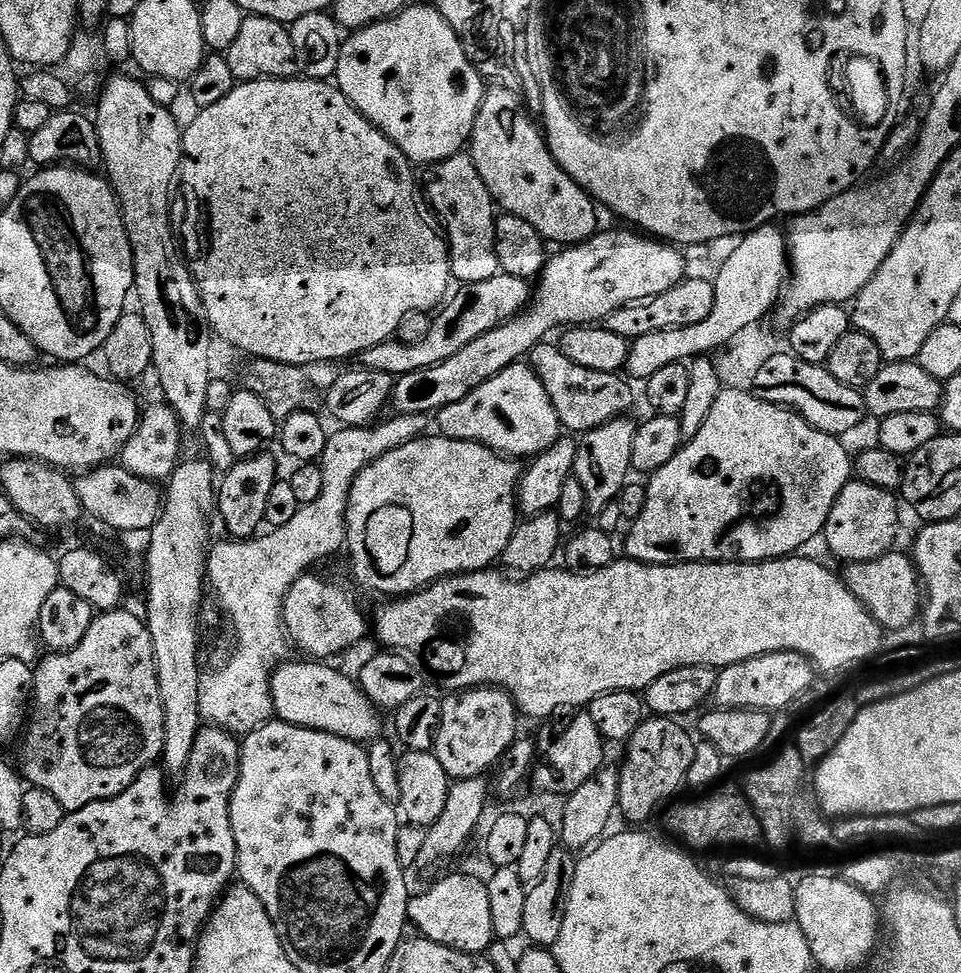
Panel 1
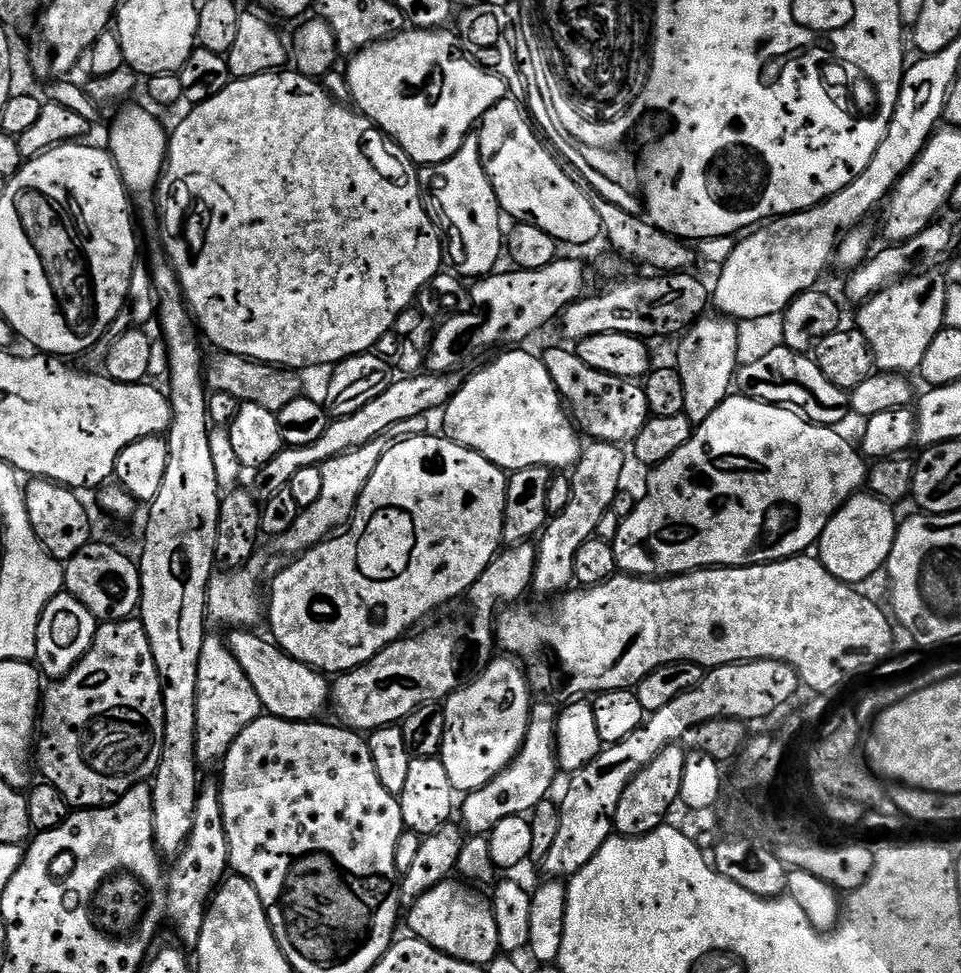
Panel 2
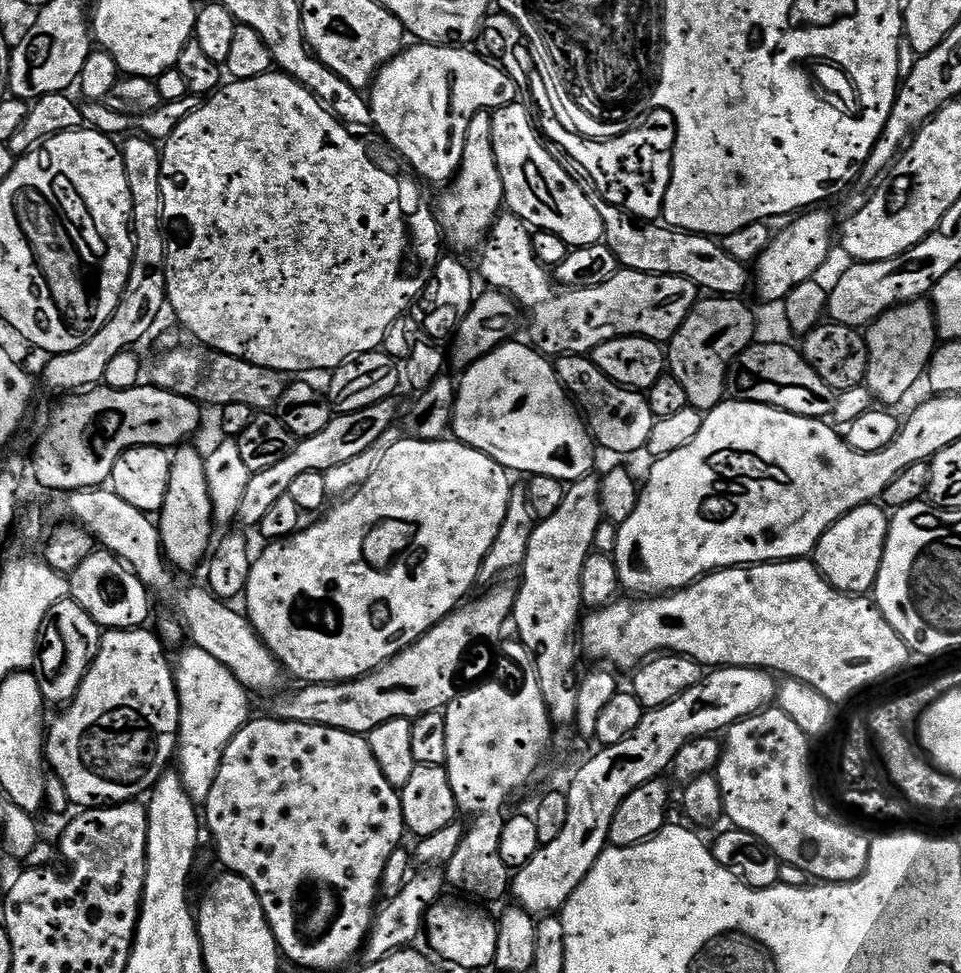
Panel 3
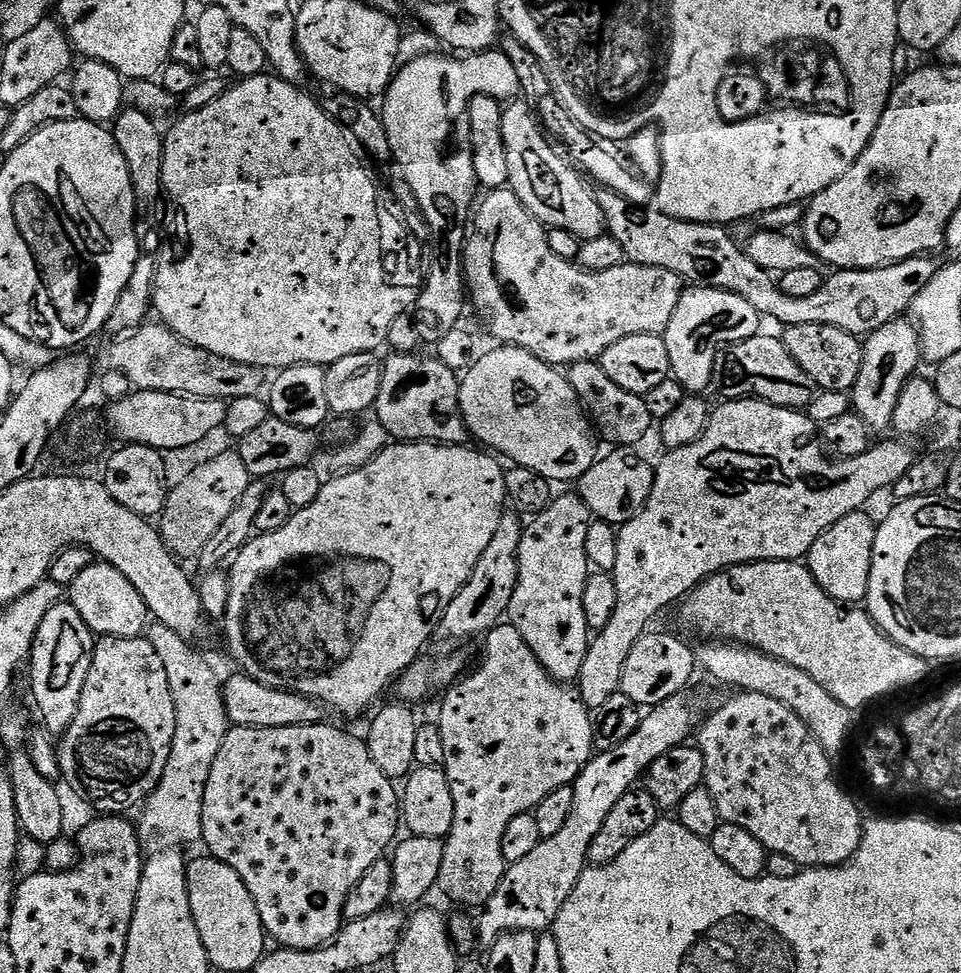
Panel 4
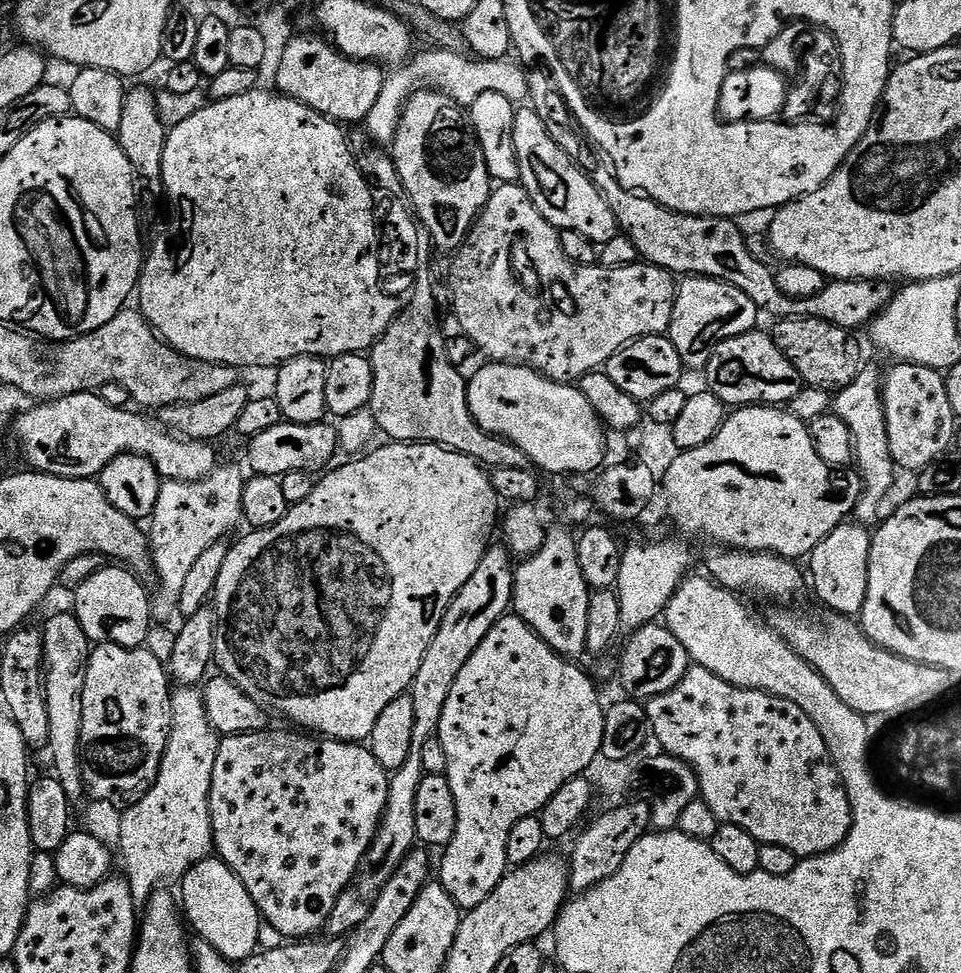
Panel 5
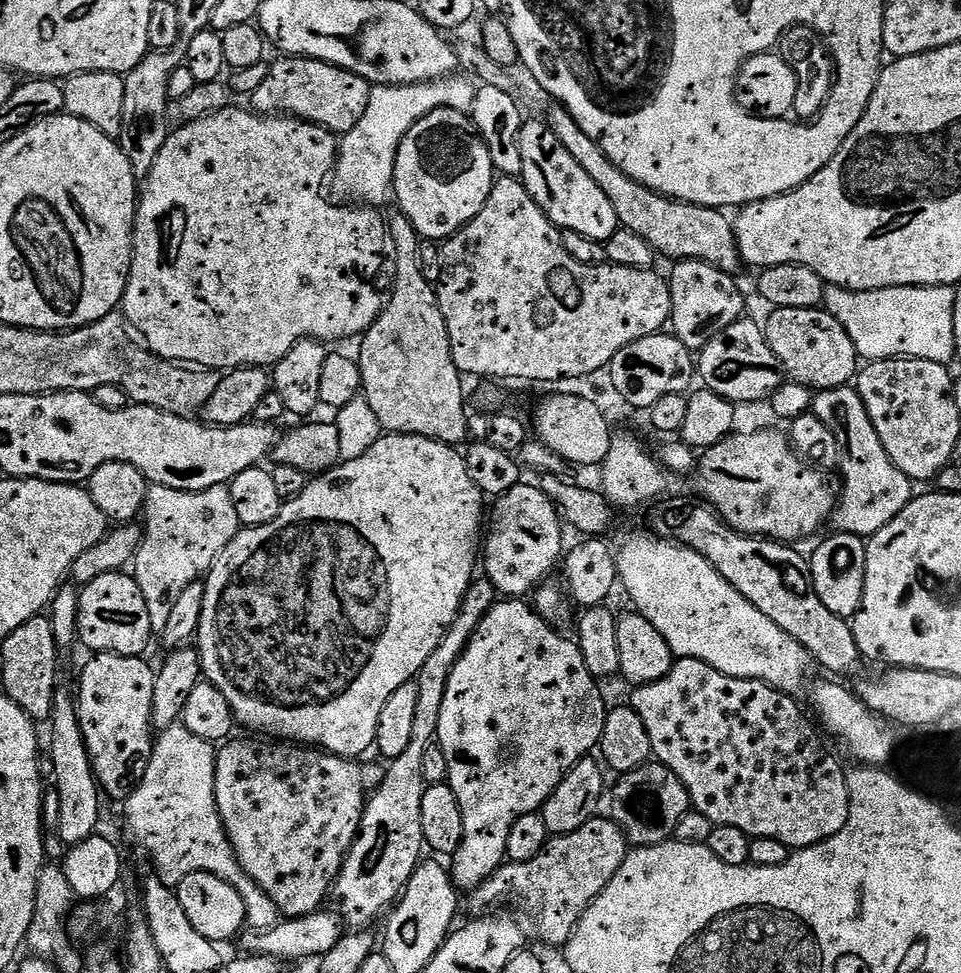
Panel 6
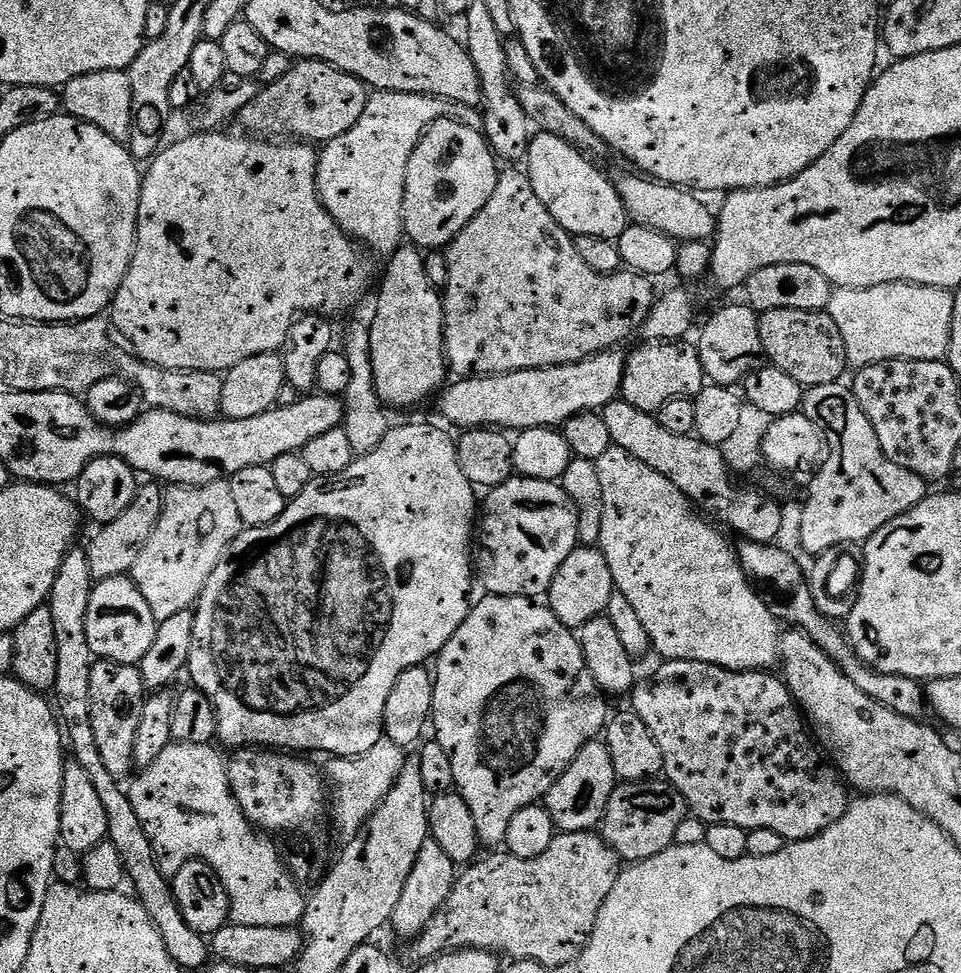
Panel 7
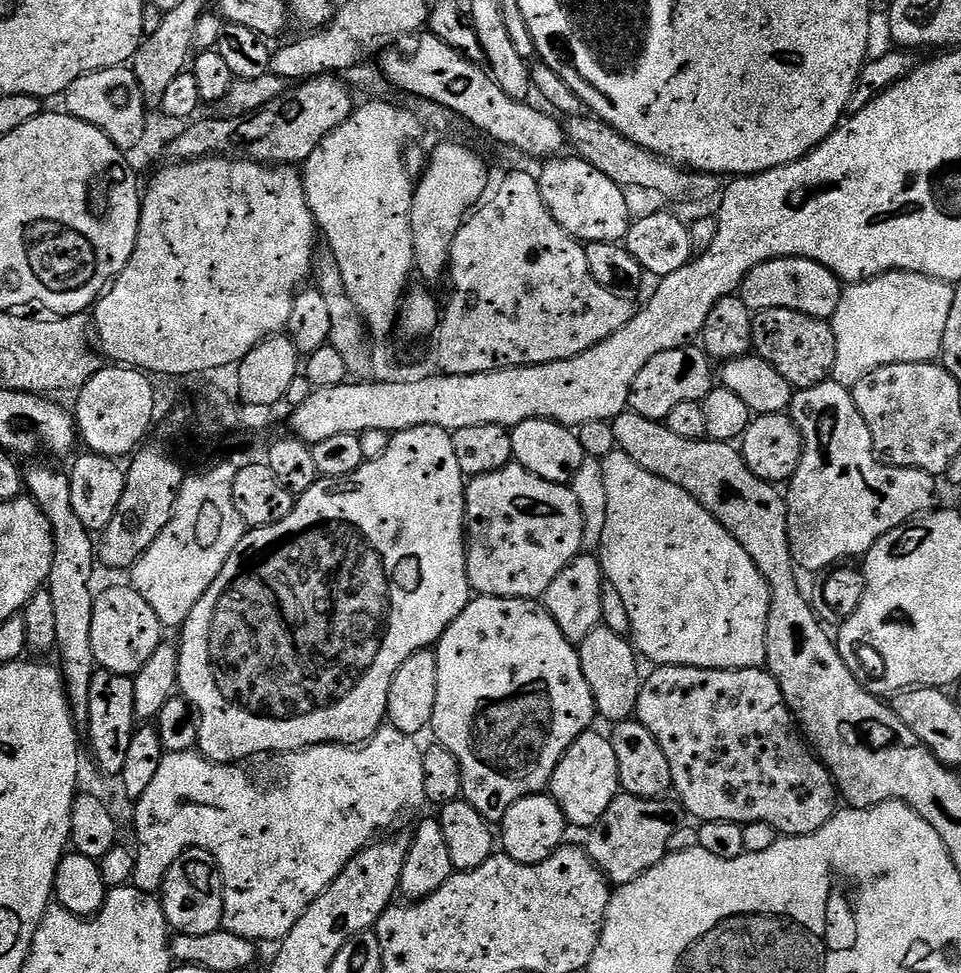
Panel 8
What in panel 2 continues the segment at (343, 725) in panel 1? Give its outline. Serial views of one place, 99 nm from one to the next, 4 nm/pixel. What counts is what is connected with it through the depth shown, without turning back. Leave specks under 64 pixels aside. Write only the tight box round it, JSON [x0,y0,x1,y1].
[226,630,330,722]

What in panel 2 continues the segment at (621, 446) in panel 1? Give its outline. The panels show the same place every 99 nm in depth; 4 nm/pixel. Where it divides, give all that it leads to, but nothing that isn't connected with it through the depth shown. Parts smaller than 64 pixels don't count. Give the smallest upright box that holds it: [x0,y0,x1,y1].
[531,442,625,597]

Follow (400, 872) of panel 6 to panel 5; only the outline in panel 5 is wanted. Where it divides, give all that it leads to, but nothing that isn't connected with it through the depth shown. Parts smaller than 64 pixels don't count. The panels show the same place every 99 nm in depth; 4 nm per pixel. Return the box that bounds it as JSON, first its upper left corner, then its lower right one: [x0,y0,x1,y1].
[358,547,516,893]

